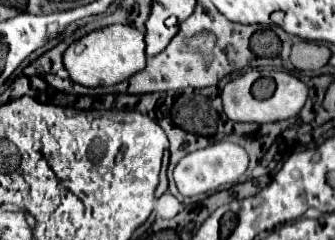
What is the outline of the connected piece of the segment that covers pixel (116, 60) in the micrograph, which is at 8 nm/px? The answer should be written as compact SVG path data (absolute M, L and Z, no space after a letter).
M129 25L103 27L69 45L67 51L63 53L63 63L65 69L69 71L69 77L79 85L85 87L117 85L145 69L145 35Z

